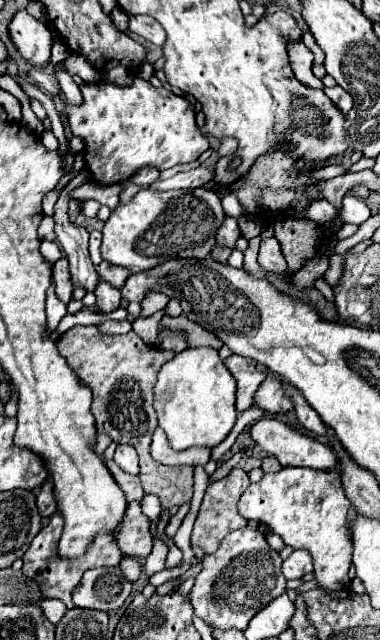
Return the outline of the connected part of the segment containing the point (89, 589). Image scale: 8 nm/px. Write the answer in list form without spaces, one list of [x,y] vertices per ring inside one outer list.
[[[102,566],[86,570],[82,582],[74,590],[74,606],[112,612],[118,610],[130,596],[132,582],[120,572],[118,566]]]

